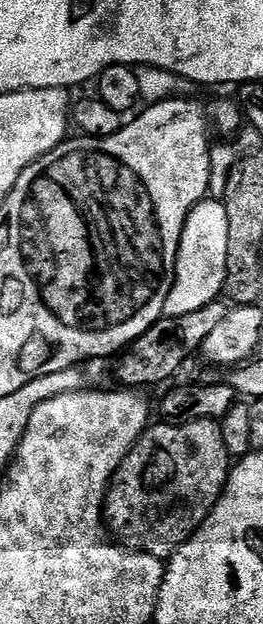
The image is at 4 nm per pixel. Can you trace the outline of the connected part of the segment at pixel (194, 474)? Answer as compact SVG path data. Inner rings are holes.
M195 420L182 426L150 425L109 481L103 511L108 533L126 550L137 550L140 554L150 554L162 560L172 558L215 508L221 493L225 491L230 469L231 459L227 444L223 444L220 422Z

